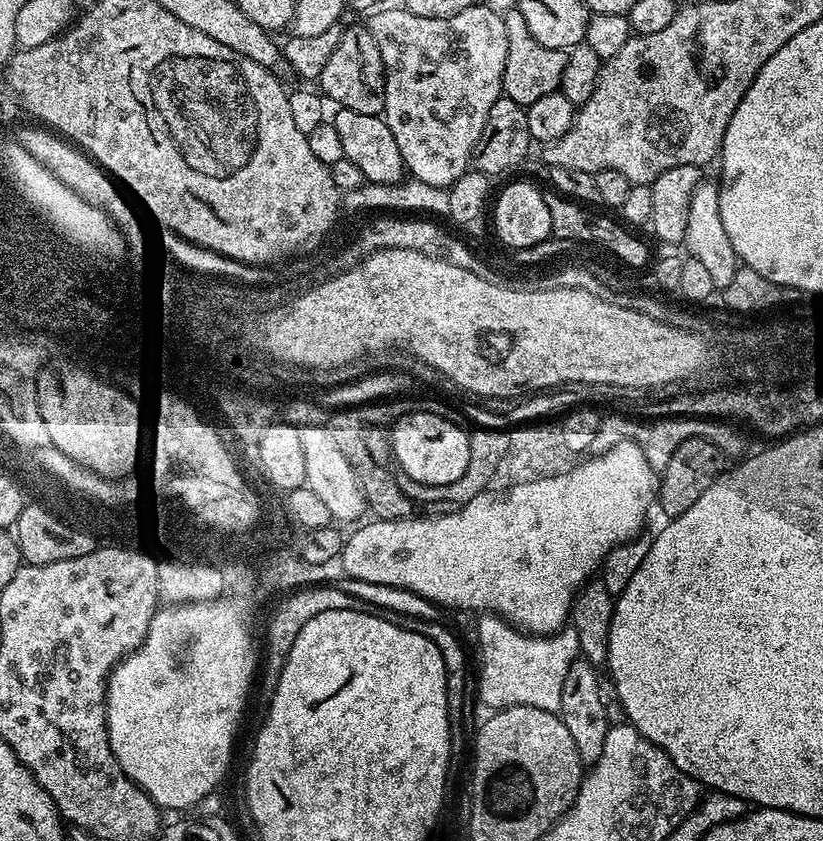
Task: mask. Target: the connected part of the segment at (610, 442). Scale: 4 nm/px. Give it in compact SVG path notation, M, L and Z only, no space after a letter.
M623 414L605 415L600 421L598 438L594 438L592 448L597 453L601 453L605 452L607 448L613 448L615 444L625 442L637 444L646 454L646 462L650 462L650 466L657 470L664 469L666 462L670 462L670 454L674 454L674 450L678 450L678 446L682 446L682 442L695 436L701 436L702 439L717 444L721 453L728 458L736 455L739 457L741 455L739 452L744 448L743 438L732 429L735 427L728 422L717 422L712 418L656 418L648 422L652 424L639 424L638 421L639 419L629 418Z

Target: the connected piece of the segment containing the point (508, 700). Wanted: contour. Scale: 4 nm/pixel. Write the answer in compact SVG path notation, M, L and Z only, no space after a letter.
M483 613L476 630L480 648L478 694L492 710L509 704L538 706L547 712L559 711L561 692L570 666L579 657L578 634L566 626L550 636L527 634L513 627L495 613Z

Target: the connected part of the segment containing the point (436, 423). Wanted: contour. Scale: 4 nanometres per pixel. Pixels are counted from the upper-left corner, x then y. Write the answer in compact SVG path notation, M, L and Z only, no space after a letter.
M412 410L391 425L392 456L400 463L404 476L426 486L447 486L458 482L467 470L473 454L469 433L438 414Z

